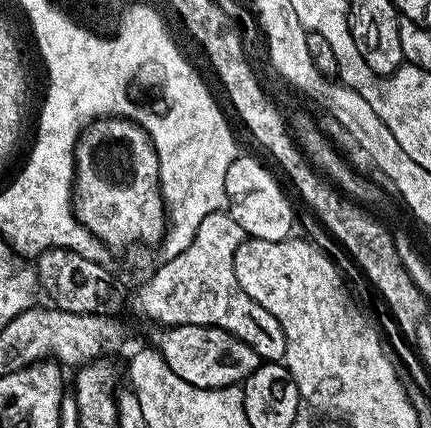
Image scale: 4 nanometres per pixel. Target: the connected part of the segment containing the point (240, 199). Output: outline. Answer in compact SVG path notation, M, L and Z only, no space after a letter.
M239 155L226 176L226 203L228 212L245 231L247 238L265 241L284 241L294 229L294 209L282 190L282 185L254 157Z

